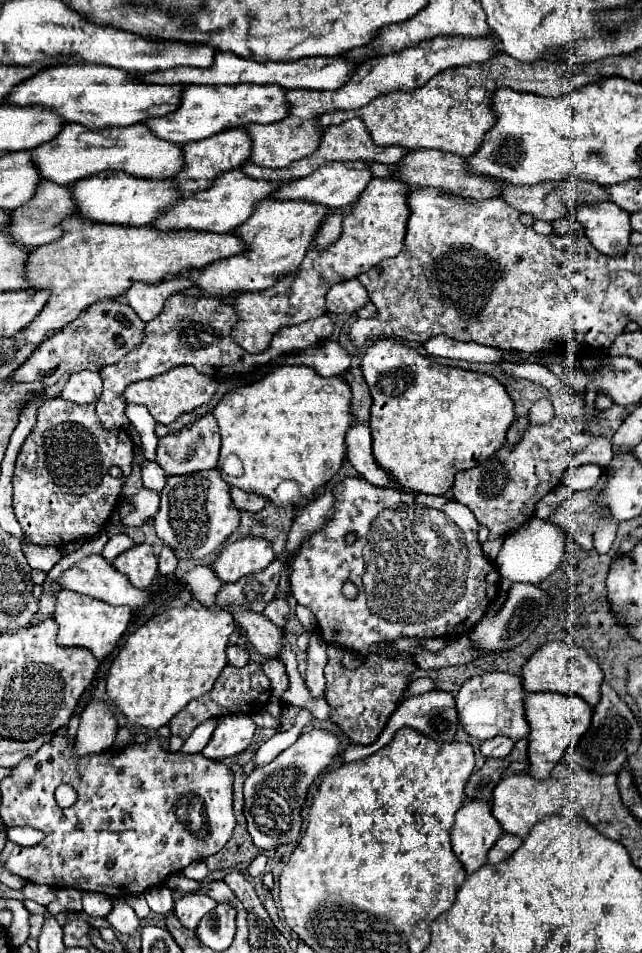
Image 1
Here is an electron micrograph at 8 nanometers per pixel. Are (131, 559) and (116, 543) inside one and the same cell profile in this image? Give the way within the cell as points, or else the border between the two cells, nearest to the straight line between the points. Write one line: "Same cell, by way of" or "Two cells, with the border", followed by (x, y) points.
Two cells, with the border (112, 563), (120, 554), (123, 554), (124, 552), (126, 552), (126, 550), (131, 550), (135, 545)

